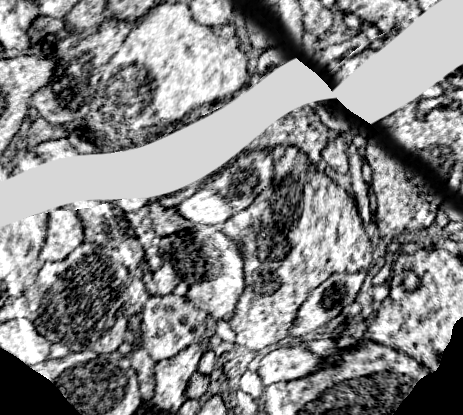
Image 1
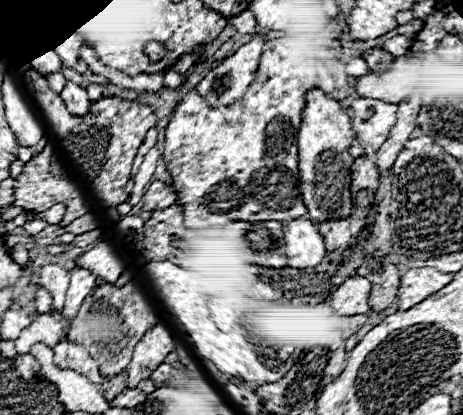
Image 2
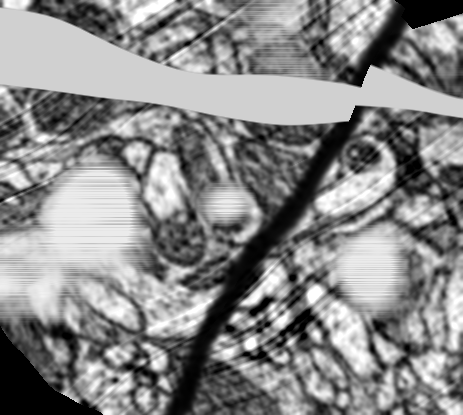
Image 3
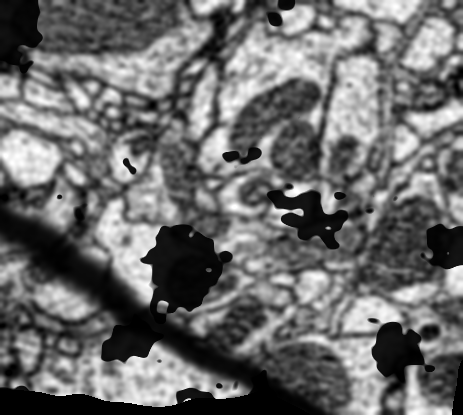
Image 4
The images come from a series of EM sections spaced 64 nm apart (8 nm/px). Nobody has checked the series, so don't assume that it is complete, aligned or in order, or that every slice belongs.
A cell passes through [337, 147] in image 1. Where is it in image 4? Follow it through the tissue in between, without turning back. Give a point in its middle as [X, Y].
[199, 118]

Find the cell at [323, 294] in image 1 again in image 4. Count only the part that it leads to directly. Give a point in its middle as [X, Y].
[295, 20]

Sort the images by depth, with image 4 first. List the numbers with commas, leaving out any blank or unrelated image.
4, 3, 2, 1

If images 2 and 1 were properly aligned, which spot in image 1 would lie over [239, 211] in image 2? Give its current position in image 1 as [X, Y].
[273, 196]

